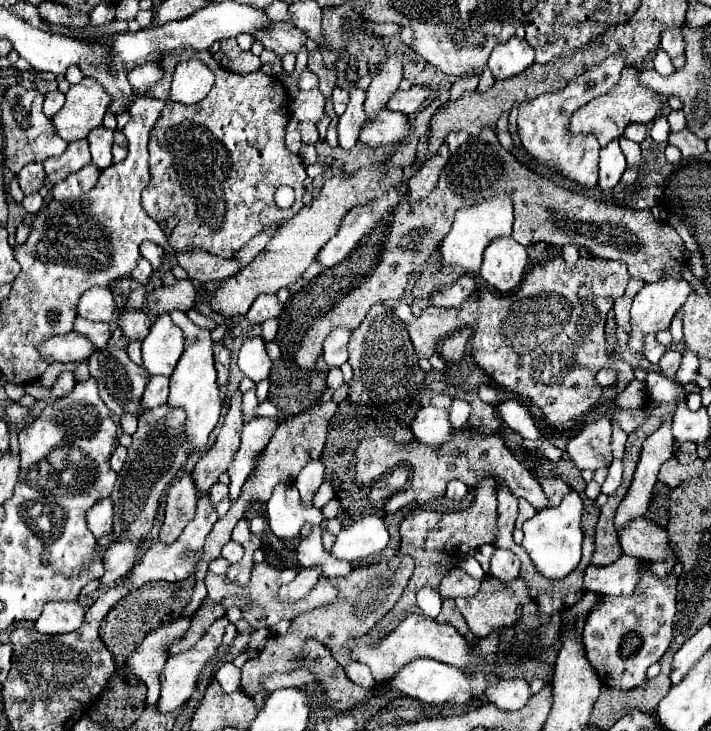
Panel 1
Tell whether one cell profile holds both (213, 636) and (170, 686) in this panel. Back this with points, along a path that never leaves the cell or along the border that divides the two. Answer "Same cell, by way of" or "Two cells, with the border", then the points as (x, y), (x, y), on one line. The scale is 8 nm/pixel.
Same cell, by way of (195, 665)

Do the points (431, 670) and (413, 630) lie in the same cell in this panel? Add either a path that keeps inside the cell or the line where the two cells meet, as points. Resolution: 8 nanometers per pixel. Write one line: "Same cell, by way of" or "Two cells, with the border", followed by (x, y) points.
Two cells, with the border (385, 683), (388, 678), (391, 678), (396, 673), (396, 670), (401, 670), (403, 665), (407, 665), (408, 662), (415, 659), (429, 658), (460, 668)

